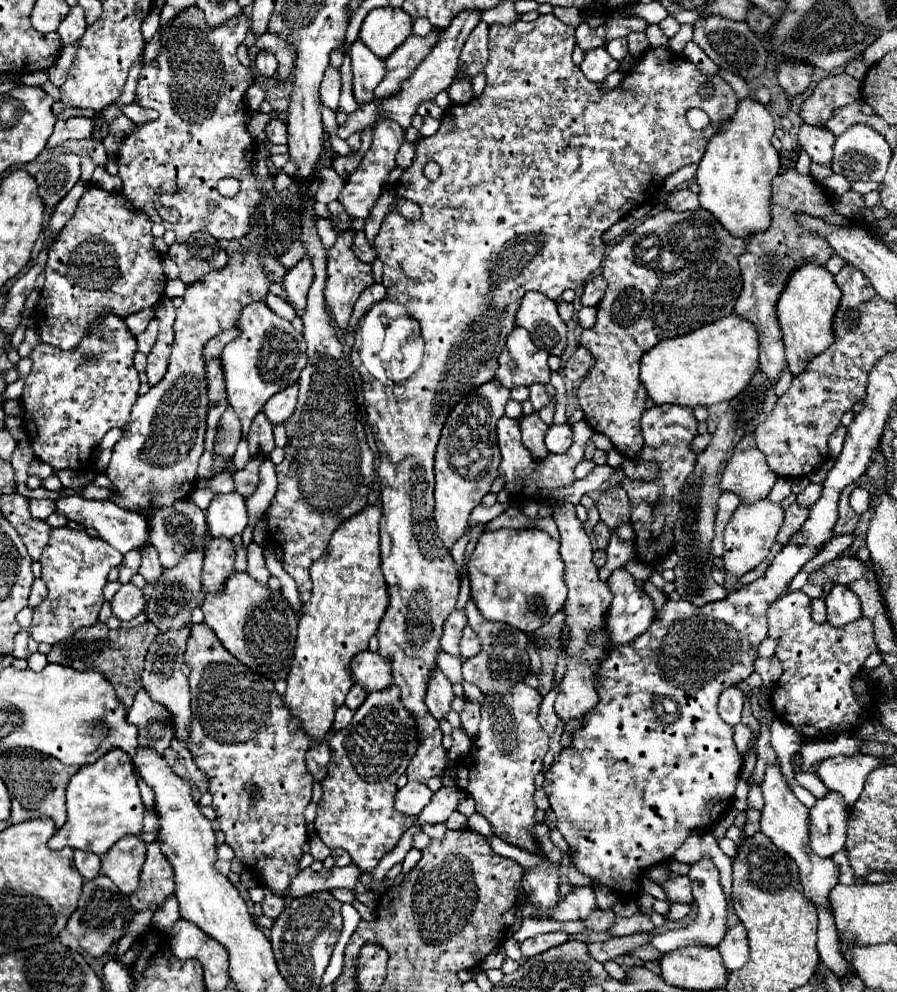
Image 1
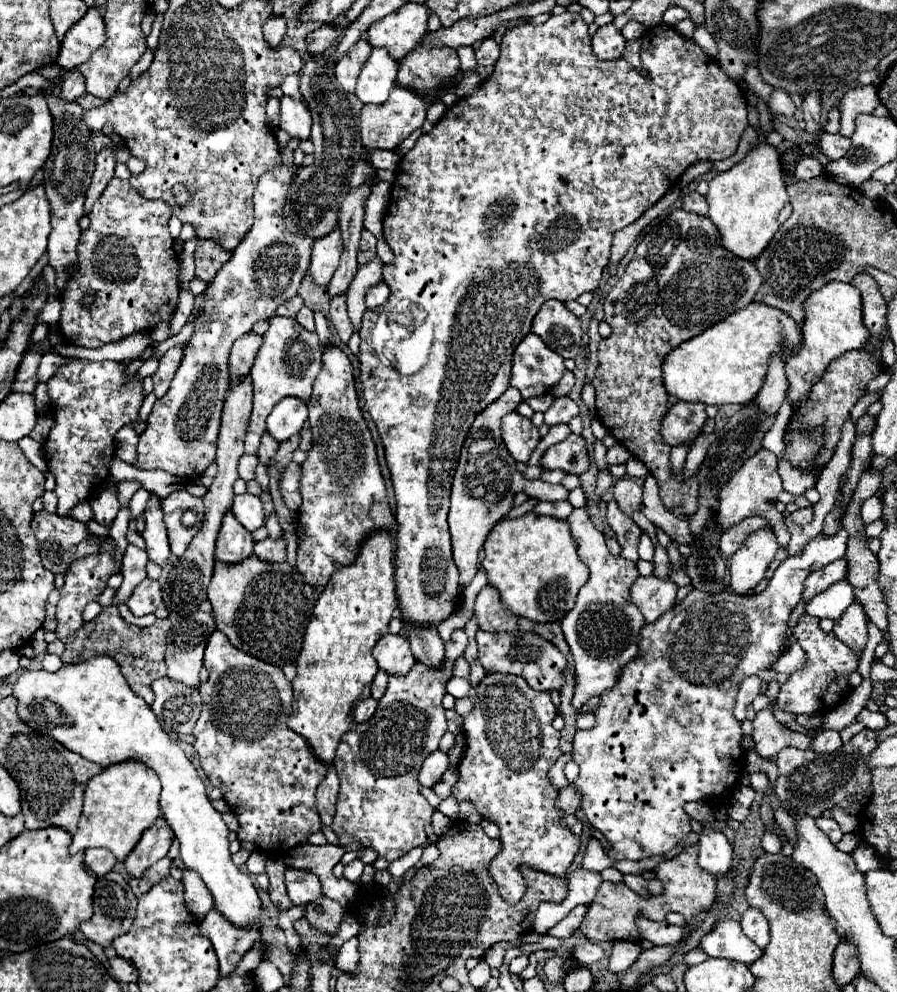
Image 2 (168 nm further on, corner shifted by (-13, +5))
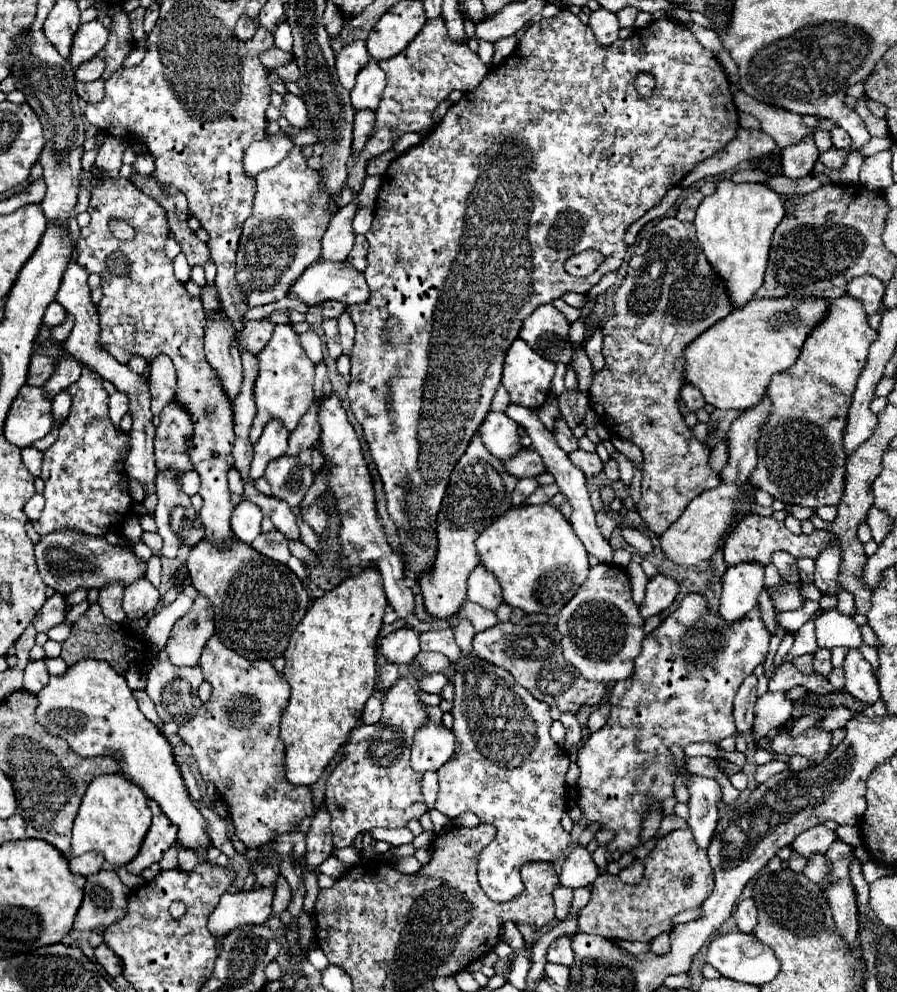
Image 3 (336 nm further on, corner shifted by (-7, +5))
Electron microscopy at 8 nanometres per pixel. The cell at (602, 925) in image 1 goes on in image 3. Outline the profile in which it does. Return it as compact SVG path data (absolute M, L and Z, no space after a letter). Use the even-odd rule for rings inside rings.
M678 828L668 832L650 856L644 860L644 876L638 884L624 884L617 875L600 874L594 882L592 898L580 912L580 932L598 934L608 940L620 938L630 942L650 942L662 932L672 930L672 918L688 908L698 908L712 892L712 866L706 850L696 846L692 830Z

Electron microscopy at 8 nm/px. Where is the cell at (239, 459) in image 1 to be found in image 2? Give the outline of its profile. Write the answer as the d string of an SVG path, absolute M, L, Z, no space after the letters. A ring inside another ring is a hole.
M244 454L240 458L240 464L238 464L238 474L242 480L252 480L254 478L254 472L256 472L256 466L258 466L258 458L256 456L250 456L250 454Z

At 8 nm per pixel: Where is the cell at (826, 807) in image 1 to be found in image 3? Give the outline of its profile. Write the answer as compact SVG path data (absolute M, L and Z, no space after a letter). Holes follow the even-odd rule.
M820 824L820 826L814 826L812 830L806 830L804 834L798 834L790 848L808 860L812 854L824 854L834 840L836 840L836 834L828 830L824 824Z

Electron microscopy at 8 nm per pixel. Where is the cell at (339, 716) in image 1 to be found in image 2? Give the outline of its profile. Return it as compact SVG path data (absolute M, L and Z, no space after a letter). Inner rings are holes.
M364 698L364 700L360 700L358 702L358 706L354 708L354 722L366 722L372 714L374 714L374 710L376 710L376 700L374 698Z

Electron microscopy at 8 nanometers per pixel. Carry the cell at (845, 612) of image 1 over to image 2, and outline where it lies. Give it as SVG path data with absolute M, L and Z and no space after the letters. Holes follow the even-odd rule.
M854 600L846 608L846 614L842 614L842 620L834 624L834 634L856 652L862 652L868 642L868 618L858 600Z

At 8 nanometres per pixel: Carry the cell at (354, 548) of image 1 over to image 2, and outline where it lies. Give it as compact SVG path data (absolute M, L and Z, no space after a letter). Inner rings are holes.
M376 530L374 534L366 536L362 540L360 552L356 560L348 566L338 568L332 576L326 588L322 590L310 624L306 628L304 646L300 650L298 662L296 662L296 678L292 682L294 688L294 704L292 714L288 718L288 728L298 732L308 740L312 746L316 758L324 762L332 762L336 754L336 746L346 730L354 726L352 710L358 704L358 700L364 700L370 696L370 682L374 680L378 666L372 658L374 644L388 632L388 624L396 610L396 592L394 592L394 548L392 548L392 536L388 530Z

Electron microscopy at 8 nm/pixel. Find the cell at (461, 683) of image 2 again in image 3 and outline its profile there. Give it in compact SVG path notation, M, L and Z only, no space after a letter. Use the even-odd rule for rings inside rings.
M428 674L420 680L420 690L422 692L432 692L432 694L438 694L442 690L442 686L448 682L448 678L444 674Z

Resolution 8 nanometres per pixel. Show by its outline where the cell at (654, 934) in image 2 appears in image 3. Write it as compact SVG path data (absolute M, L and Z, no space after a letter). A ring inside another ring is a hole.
M660 934L652 940L652 952L654 954L668 954L670 952L670 940L668 934Z

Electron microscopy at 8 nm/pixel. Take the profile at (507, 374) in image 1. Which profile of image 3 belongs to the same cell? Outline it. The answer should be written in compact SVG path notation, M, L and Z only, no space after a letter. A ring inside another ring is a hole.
M516 338L506 352L502 384L508 388L514 404L536 410L548 398L554 370L556 364L546 362L524 340Z

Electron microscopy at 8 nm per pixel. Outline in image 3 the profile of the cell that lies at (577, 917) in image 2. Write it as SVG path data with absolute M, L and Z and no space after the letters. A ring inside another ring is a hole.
M580 888L580 890L574 890L574 900L572 900L572 910L570 910L570 916L580 914L580 910L588 904L588 900L590 900L590 888Z

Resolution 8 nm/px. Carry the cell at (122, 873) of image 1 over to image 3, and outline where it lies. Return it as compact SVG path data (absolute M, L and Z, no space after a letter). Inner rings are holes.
M148 798L148 806L154 816L152 826L144 838L140 854L130 864L126 864L126 870L130 874L140 874L150 864L160 862L160 858L166 854L166 850L176 844L176 834L178 834L176 826L172 826L172 822L166 818L166 814L160 810L160 806L156 802L152 802L150 798Z

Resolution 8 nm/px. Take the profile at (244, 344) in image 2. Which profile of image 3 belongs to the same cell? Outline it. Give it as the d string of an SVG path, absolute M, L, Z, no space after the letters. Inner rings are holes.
M268 318L246 322L244 332L238 336L240 350L246 348L246 350L258 354L268 344L268 340L272 338L272 330L274 330L274 324Z

